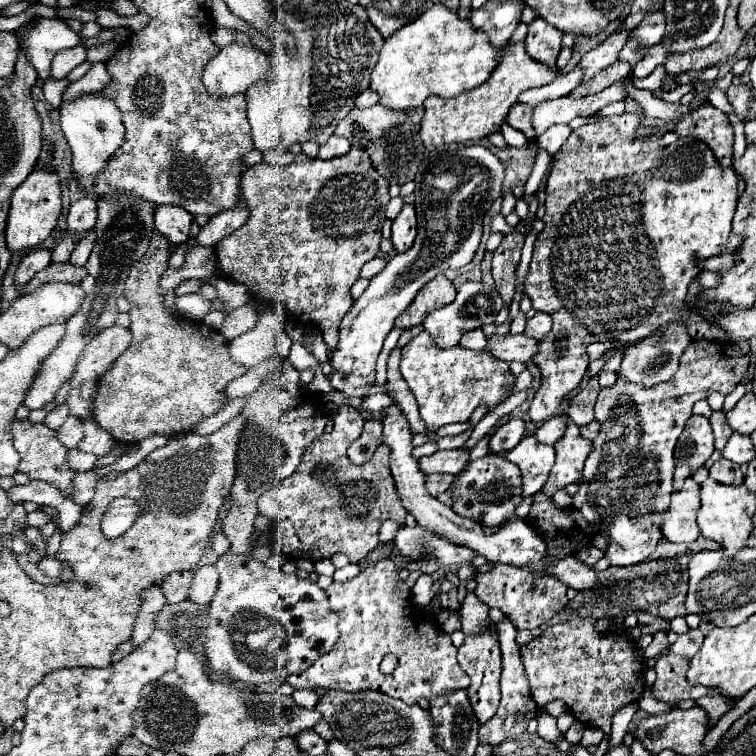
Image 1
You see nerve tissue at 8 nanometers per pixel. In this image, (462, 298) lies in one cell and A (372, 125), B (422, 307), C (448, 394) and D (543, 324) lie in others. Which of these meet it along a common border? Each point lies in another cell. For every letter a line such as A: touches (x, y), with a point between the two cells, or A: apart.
A: apart
B: touches (439, 307)
C: touches (436, 342)
D: apart

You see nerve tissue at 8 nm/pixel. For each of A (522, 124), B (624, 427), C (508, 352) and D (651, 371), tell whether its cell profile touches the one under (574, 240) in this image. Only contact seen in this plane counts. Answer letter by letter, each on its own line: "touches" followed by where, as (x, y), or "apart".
A: apart
B: touches (712, 340)
C: touches (535, 351)
D: touches (683, 324)

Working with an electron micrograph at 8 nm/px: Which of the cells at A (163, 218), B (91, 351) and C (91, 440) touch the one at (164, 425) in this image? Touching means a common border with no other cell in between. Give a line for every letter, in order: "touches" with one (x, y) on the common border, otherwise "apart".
A: touches (162, 235)
B: touches (114, 361)
C: touches (108, 433)

